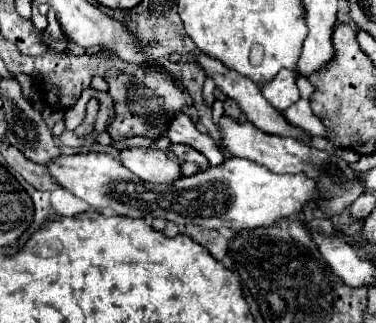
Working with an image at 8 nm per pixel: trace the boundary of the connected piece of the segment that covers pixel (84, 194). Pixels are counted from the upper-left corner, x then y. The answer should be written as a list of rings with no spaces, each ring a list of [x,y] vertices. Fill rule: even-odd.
[[[73,154],[73,156],[59,156],[55,162],[49,162],[47,168],[51,170],[53,178],[71,194],[85,200],[93,210],[115,210],[119,216],[129,218],[165,218],[175,224],[197,224],[203,228],[233,228],[233,230],[245,230],[245,228],[259,228],[259,226],[271,226],[281,220],[297,220],[303,212],[303,204],[309,202],[315,206],[315,180],[305,178],[305,174],[275,174],[261,164],[255,164],[245,158],[229,158],[223,162],[223,166],[211,166],[205,172],[197,172],[193,176],[181,176],[171,184],[153,184],[145,182],[139,176],[131,174],[121,162],[117,162],[109,154]]]

